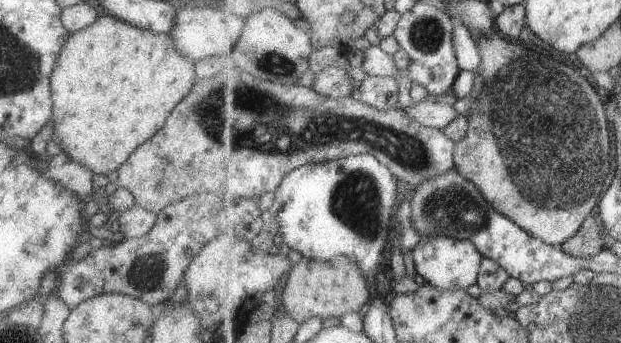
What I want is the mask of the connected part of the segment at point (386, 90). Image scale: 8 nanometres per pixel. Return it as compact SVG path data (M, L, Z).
M368 76L359 89L365 104L390 110L401 107L401 87L394 76Z

